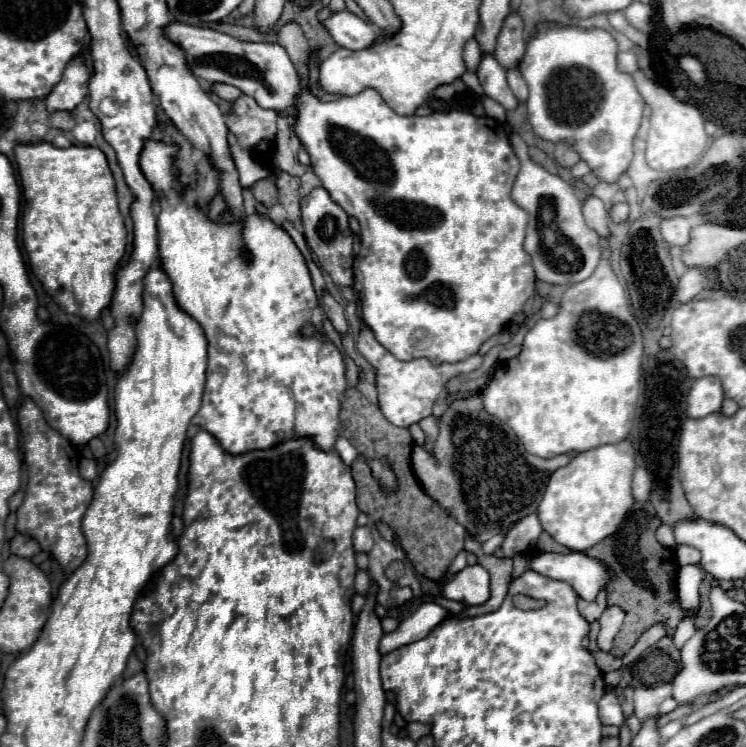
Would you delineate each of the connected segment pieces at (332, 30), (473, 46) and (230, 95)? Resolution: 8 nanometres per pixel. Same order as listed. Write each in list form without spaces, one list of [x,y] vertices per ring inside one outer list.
[[[348,10],[332,12],[322,24],[332,36],[332,40],[348,50],[368,48],[374,42],[374,38],[378,38],[378,30],[374,26],[370,26],[366,20],[358,18]]]
[[[476,38],[468,40],[468,44],[464,48],[464,60],[466,60],[466,66],[470,72],[476,72],[480,56],[482,56],[482,50],[480,50],[480,44],[476,42]]]
[[[212,84],[210,88],[212,88],[214,94],[218,94],[222,100],[228,100],[228,102],[234,102],[242,94],[238,88],[228,86],[228,84]]]

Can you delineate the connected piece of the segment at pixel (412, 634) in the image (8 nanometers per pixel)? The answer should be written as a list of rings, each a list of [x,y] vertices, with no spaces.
[[[434,602],[422,604],[412,616],[402,620],[394,632],[382,636],[382,640],[380,640],[380,654],[388,654],[388,652],[392,652],[392,650],[396,650],[396,648],[400,648],[404,644],[422,640],[446,616],[448,616],[448,612],[442,606],[438,606]]]

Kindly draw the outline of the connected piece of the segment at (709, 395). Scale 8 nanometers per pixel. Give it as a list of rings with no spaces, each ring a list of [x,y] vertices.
[[[714,376],[696,378],[688,392],[686,412],[690,418],[708,416],[722,408],[722,400],[724,400],[724,392],[722,392],[722,384],[718,378]]]

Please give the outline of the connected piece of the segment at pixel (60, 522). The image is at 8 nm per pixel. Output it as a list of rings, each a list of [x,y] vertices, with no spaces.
[[[24,400],[18,412],[18,426],[24,442],[24,462],[28,466],[28,488],[24,502],[16,512],[16,530],[34,536],[40,546],[54,554],[60,566],[70,574],[86,560],[88,554],[80,524],[92,500],[92,484],[78,476],[76,460],[70,460],[66,454],[66,440],[60,432],[46,424],[42,410],[32,400]]]

